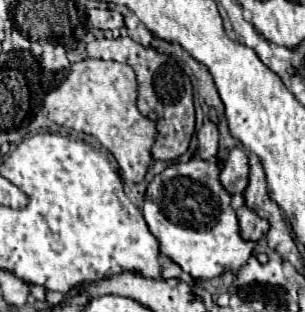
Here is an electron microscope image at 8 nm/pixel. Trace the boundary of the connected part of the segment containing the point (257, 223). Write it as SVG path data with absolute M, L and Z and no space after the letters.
M247 205L237 209L237 217L239 217L239 227L241 227L241 233L245 239L257 241L263 235L267 235L269 223L265 219L261 219L255 211L251 211Z

